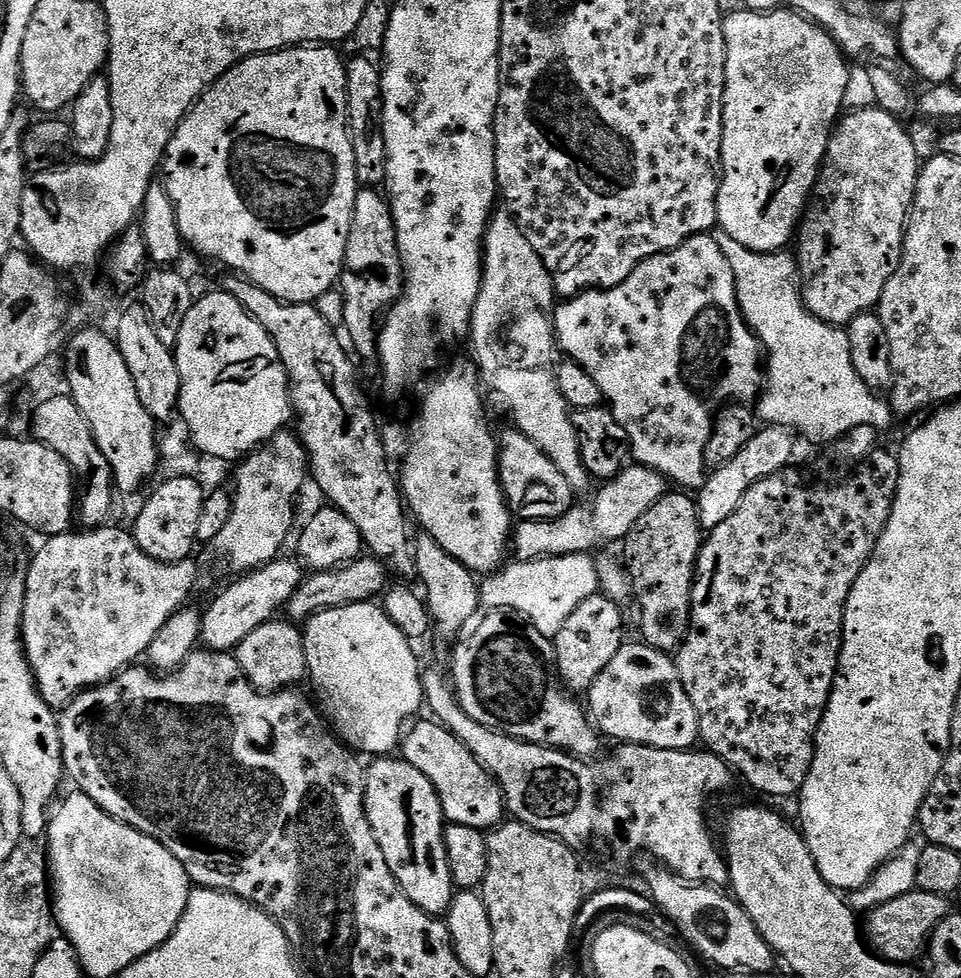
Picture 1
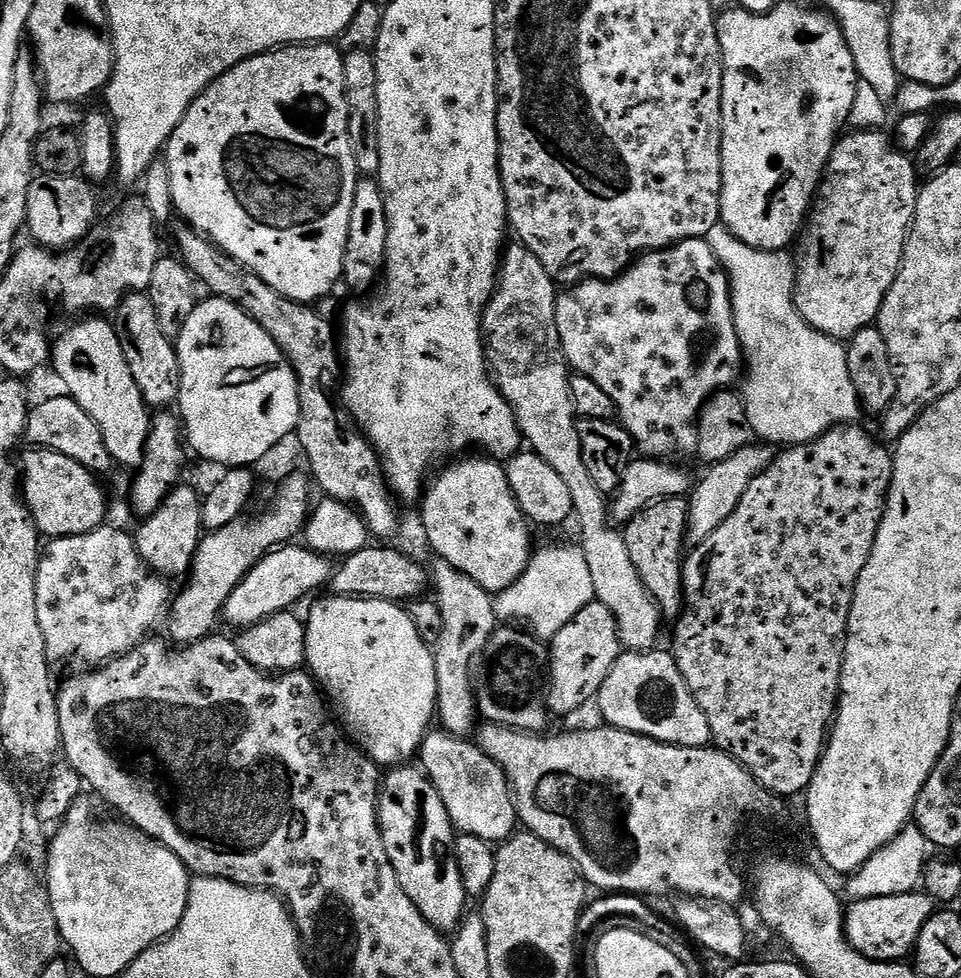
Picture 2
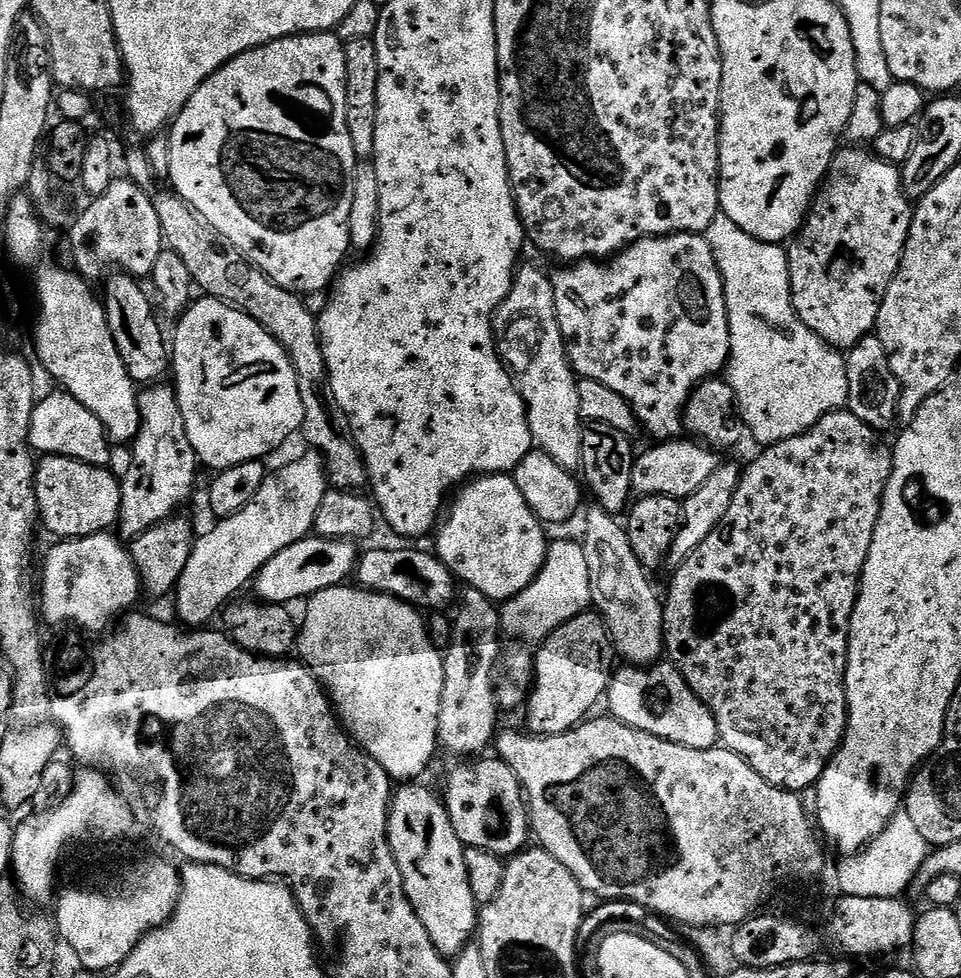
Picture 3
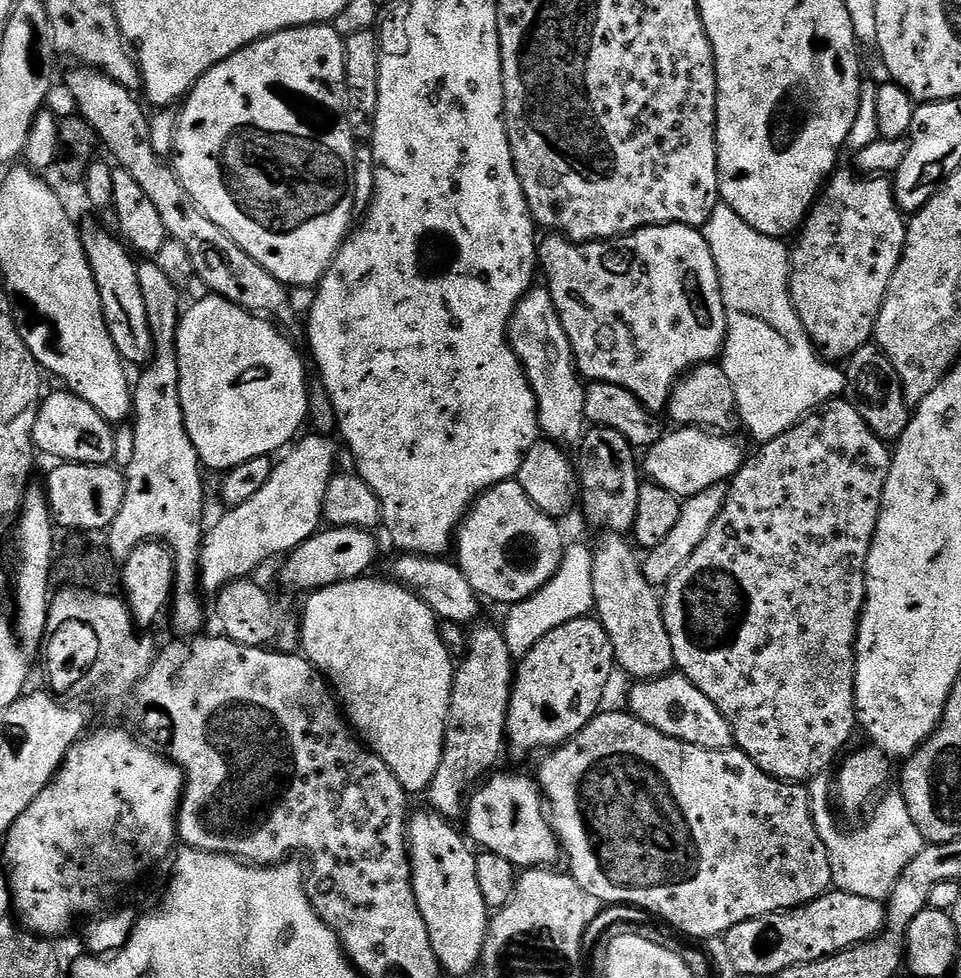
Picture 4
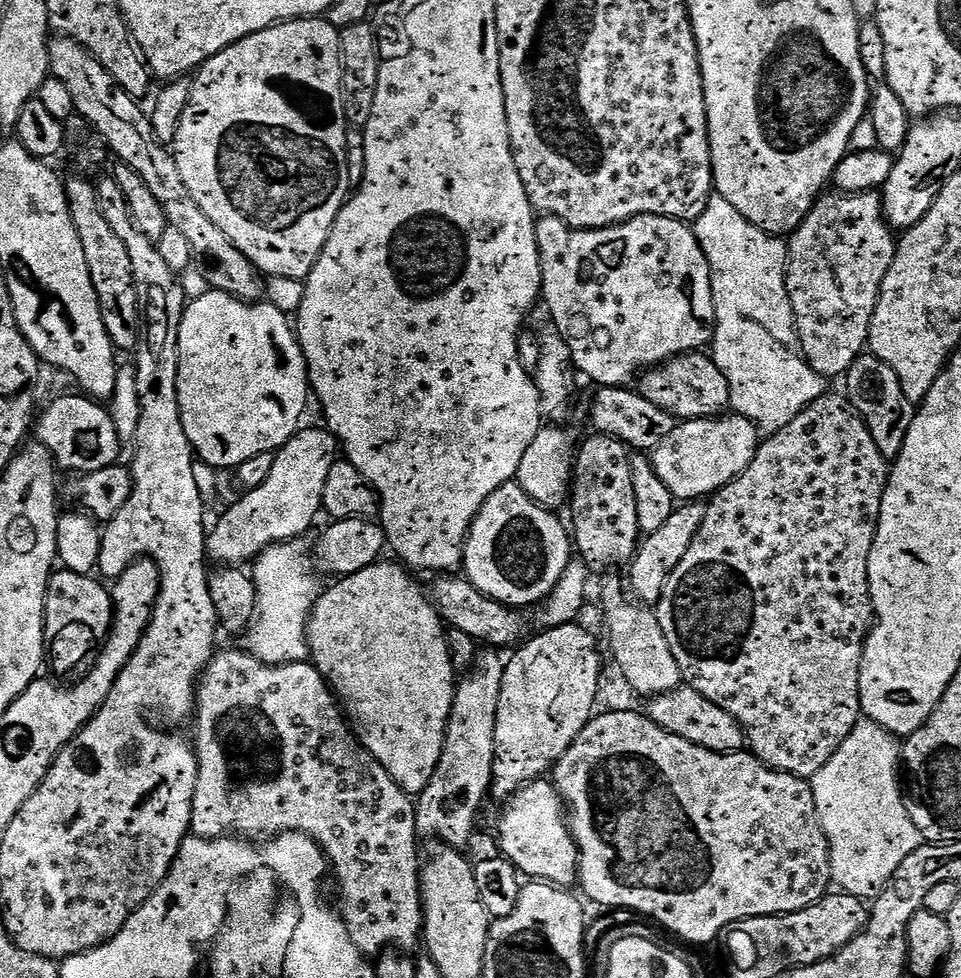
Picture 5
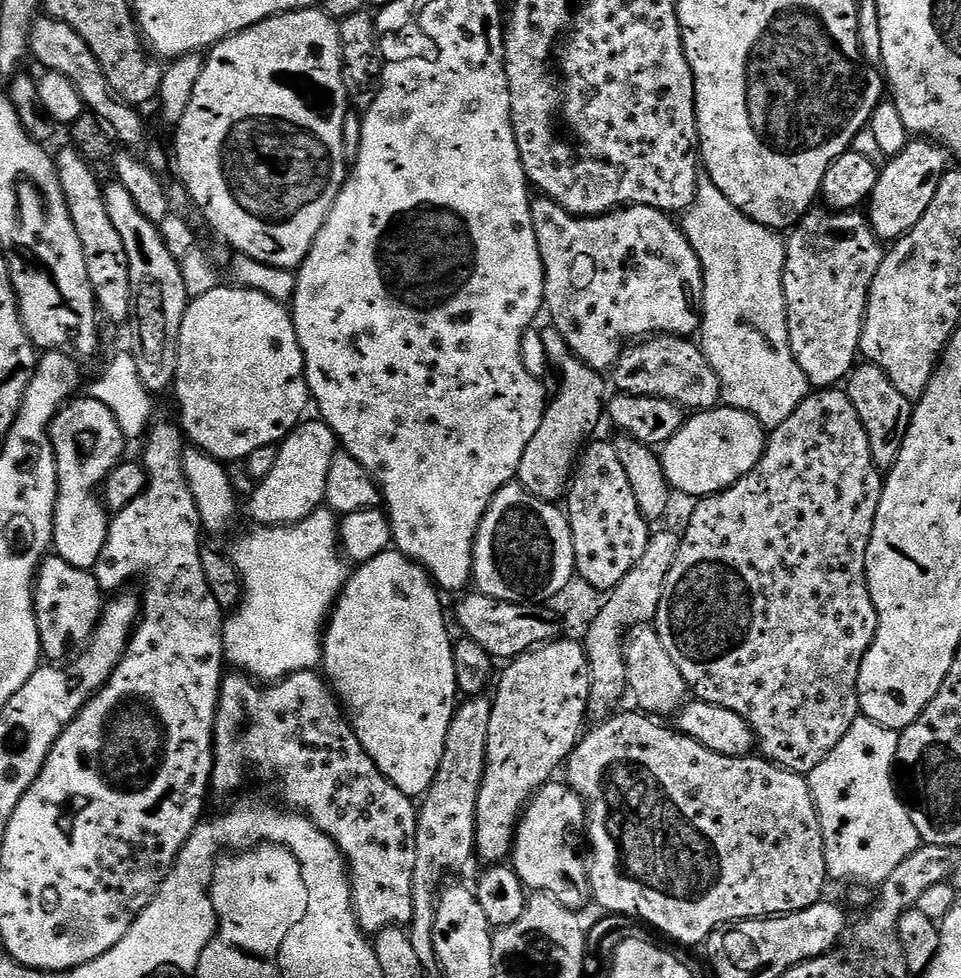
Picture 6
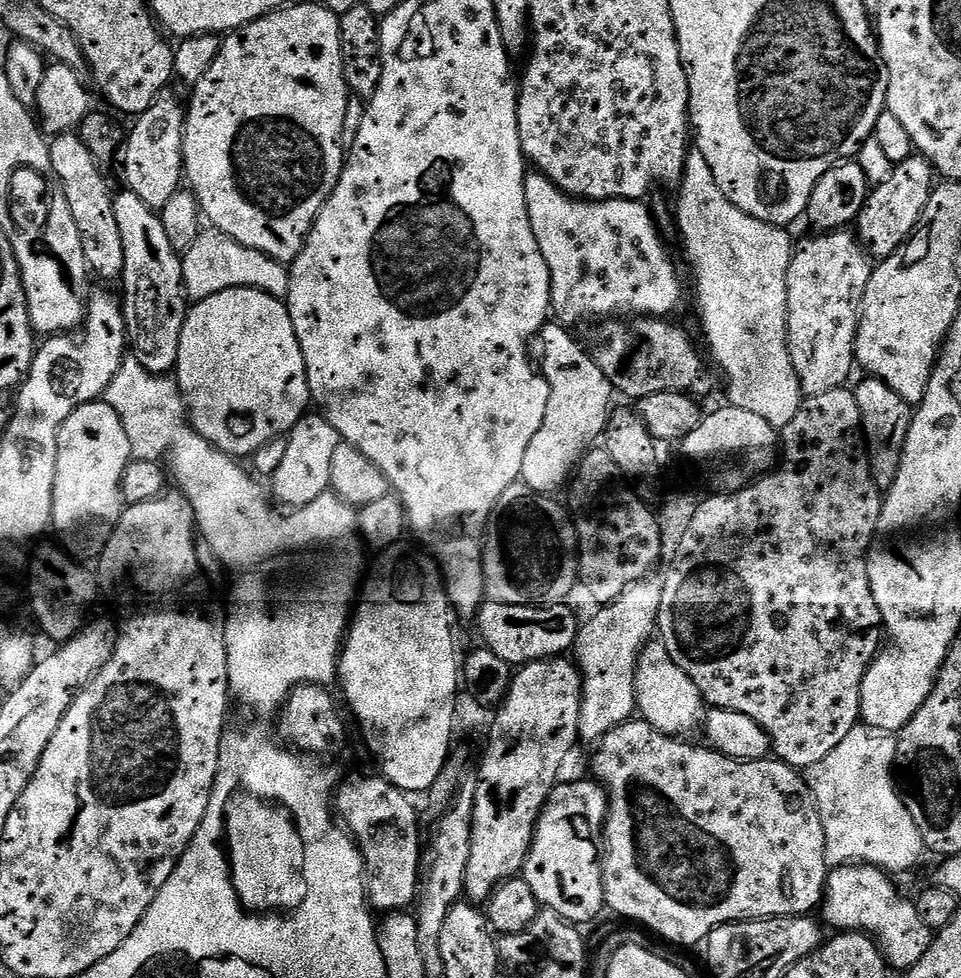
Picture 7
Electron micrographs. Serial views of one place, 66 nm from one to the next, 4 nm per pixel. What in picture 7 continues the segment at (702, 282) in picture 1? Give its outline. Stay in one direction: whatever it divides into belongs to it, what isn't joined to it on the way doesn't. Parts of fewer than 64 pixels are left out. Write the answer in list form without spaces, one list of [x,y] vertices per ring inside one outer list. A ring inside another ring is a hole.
[[[535,170],[529,171],[524,177],[526,190],[526,210],[530,214],[530,230],[534,230],[534,238],[538,238],[538,250],[542,250],[542,258],[546,258],[546,266],[550,270],[550,290],[552,291],[551,315],[565,326],[584,324],[587,320],[607,321],[609,318],[668,318],[680,304],[684,296],[684,284],[680,281],[680,272],[674,261],[668,257],[664,249],[664,240],[648,213],[647,203],[638,200],[581,200],[563,192],[559,186]]]

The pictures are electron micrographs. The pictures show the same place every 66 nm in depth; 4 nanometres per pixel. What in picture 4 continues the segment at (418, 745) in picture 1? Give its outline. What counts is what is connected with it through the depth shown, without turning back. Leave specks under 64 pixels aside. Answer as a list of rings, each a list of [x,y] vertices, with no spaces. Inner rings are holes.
[[[499,772],[489,775],[467,797],[467,839],[473,845],[481,844],[479,847],[483,851],[506,858],[506,862],[510,862],[517,870],[555,865],[556,855],[559,857],[562,849],[546,815],[546,801],[539,783],[533,777],[531,780],[528,776]]]

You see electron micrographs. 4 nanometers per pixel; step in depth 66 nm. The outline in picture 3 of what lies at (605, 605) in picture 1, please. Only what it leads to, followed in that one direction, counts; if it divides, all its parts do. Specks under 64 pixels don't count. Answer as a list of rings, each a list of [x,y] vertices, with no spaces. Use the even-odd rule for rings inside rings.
[[[583,612],[558,626],[534,652],[534,683],[526,705],[527,731],[538,736],[557,736],[581,723],[591,713],[588,711],[605,699],[614,675],[612,656],[612,637],[599,612]]]

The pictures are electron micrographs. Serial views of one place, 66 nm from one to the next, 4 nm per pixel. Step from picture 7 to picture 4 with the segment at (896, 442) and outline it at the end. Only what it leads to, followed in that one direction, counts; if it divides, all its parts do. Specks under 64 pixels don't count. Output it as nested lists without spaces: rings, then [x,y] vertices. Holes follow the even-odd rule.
[[[875,346],[860,348],[843,369],[846,385],[846,399],[862,414],[862,422],[878,434],[878,438],[885,442],[895,442],[906,430],[910,419],[910,405],[904,401],[904,388],[900,385],[898,374],[894,366],[884,357],[883,352]]]

